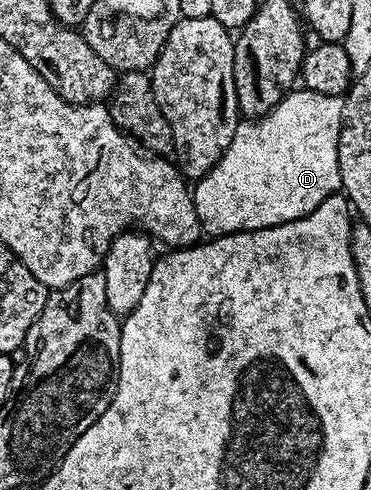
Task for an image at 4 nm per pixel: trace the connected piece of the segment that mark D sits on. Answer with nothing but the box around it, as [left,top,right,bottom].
[192,91,342,237]

